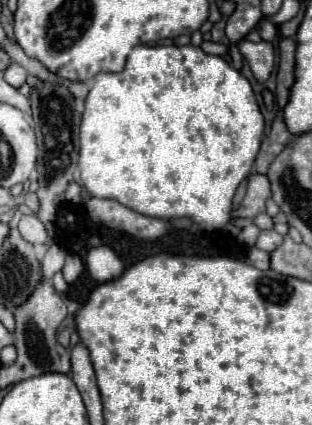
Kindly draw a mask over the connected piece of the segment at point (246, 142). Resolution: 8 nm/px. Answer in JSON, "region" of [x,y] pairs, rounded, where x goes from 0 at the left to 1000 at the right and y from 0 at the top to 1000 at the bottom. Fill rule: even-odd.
{"region":[[[510,106],[510,111],[433,111],[407,139],[401,167],[388,172],[324,172],[298,186],[292,214],[272,233],[272,266],[260,285],[260,351],[253,351],[253,402],[260,402],[260,431],[272,445],[304,464],[356,464],[375,468],[388,482],[478,511],[503,515],[574,515],[606,511],[631,529],[644,529],[657,544],[702,544],[715,539],[740,515],[740,473],[772,426],[785,426],[817,388],[824,360],[837,351],[837,322],[849,308],[849,280],[824,247],[817,219],[804,195],[747,162],[715,134],[663,129],[625,106]]]}

